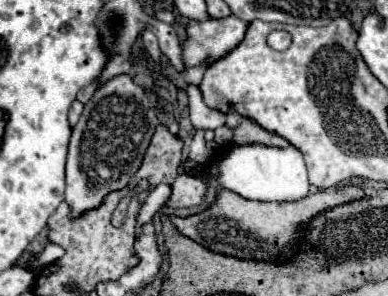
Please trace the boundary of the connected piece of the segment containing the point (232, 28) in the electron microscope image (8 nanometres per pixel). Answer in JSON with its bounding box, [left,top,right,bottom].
[183,16,247,66]

